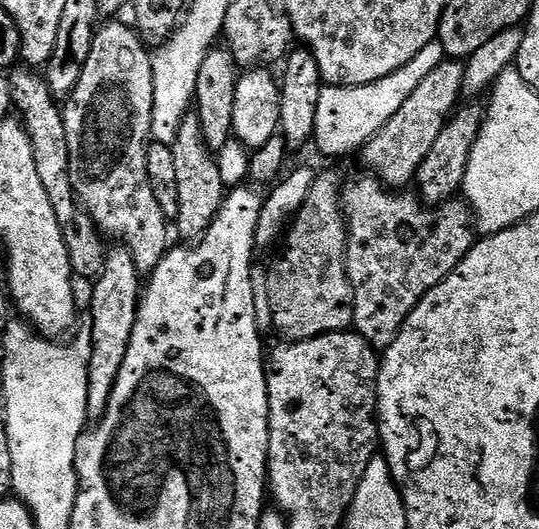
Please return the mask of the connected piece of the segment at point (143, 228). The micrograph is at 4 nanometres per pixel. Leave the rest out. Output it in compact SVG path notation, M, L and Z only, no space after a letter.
M119 21L96 30L81 81L77 81L77 89L67 96L62 108L65 137L69 137L69 181L73 181L79 202L100 232L129 248L140 273L149 273L169 250L169 220L161 213L157 197L153 197L147 172L153 69L140 32L134 26L115 22Z

